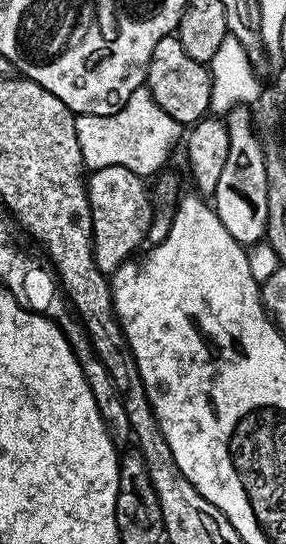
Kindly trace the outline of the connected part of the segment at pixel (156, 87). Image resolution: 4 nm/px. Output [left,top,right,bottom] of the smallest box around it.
[145,35,211,126]

